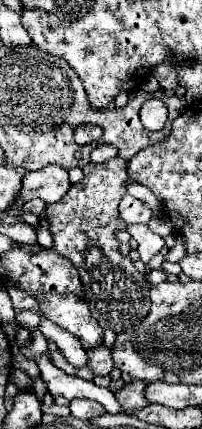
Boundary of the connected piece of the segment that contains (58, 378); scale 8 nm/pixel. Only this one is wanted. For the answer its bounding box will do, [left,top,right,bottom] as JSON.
[36,355,120,413]

